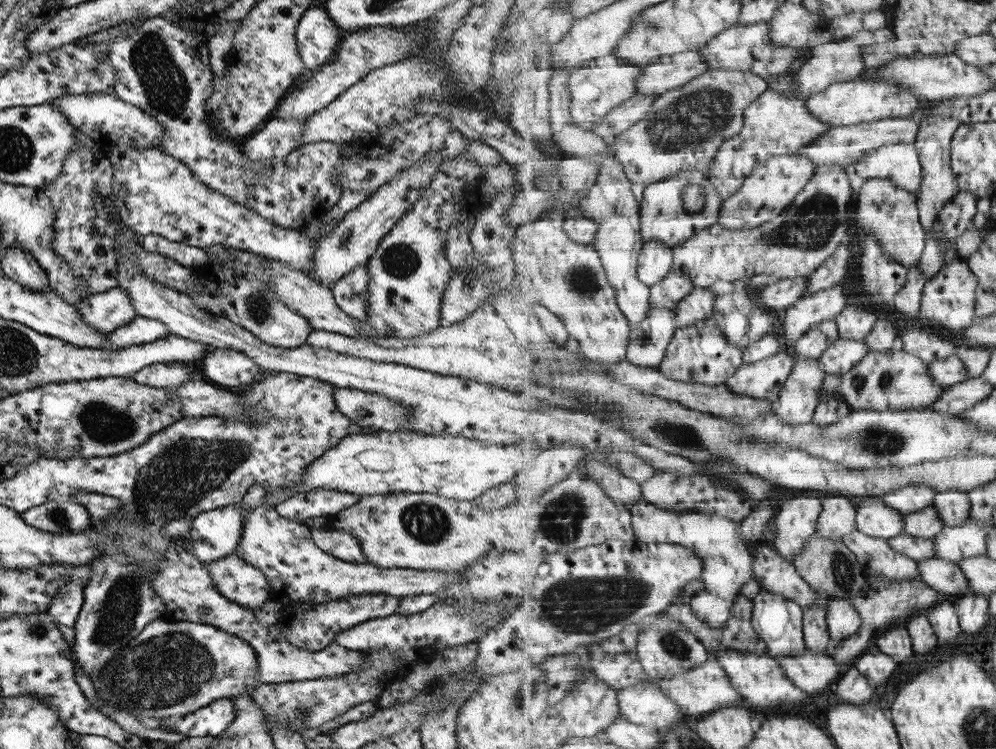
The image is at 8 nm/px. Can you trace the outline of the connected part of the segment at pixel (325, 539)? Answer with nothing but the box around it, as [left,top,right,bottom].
[310,528,365,563]

